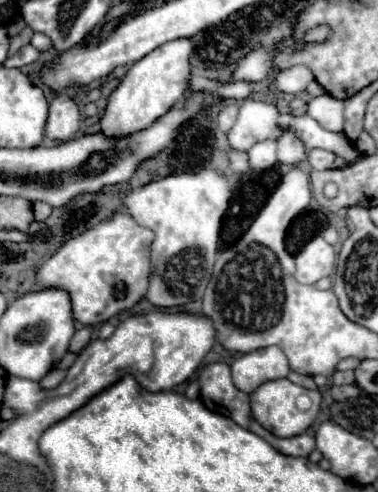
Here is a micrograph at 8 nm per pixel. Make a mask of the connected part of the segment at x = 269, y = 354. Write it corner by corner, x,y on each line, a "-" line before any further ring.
264,347
250,351
246,355
240,355
232,363
232,381
238,389
250,393
264,381
274,381
280,377
286,377
290,371
290,365
286,361
286,355
278,347

